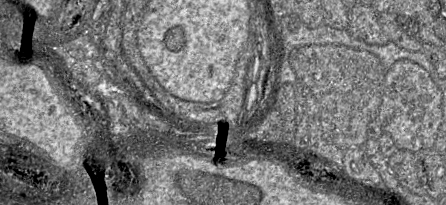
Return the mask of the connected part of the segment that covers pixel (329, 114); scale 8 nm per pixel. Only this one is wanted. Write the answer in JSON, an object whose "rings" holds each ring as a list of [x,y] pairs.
{"rings":[[[326,44],[326,45],[305,45],[302,47],[296,47],[290,53],[289,62],[297,76],[299,83],[303,83],[313,94],[316,101],[318,102],[318,105],[320,107],[320,121],[321,121],[321,127],[324,139],[329,143],[337,146],[341,150],[347,150],[350,147],[362,146],[365,143],[365,141],[368,139],[367,138],[368,124],[372,120],[376,119],[382,100],[383,81],[386,69],[381,64],[379,59],[374,54],[365,50],[359,50],[340,44]]]}

